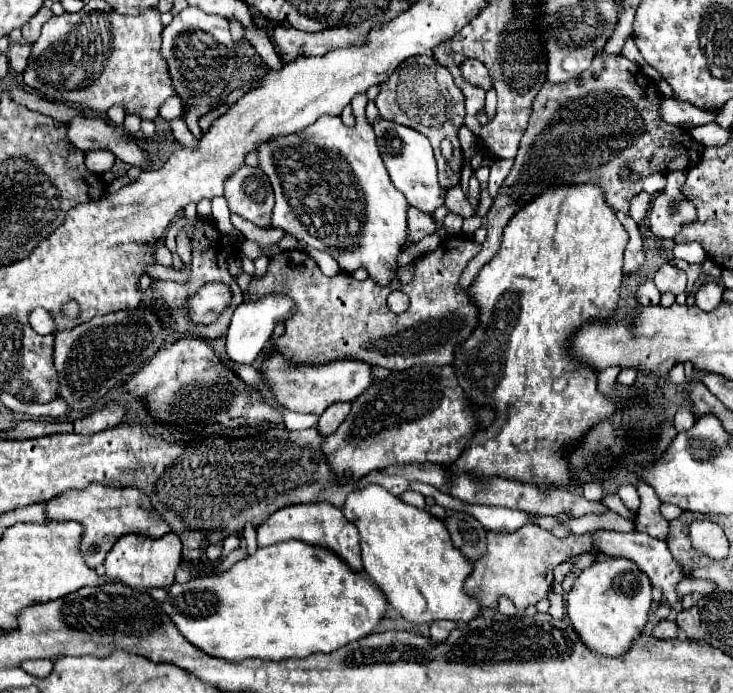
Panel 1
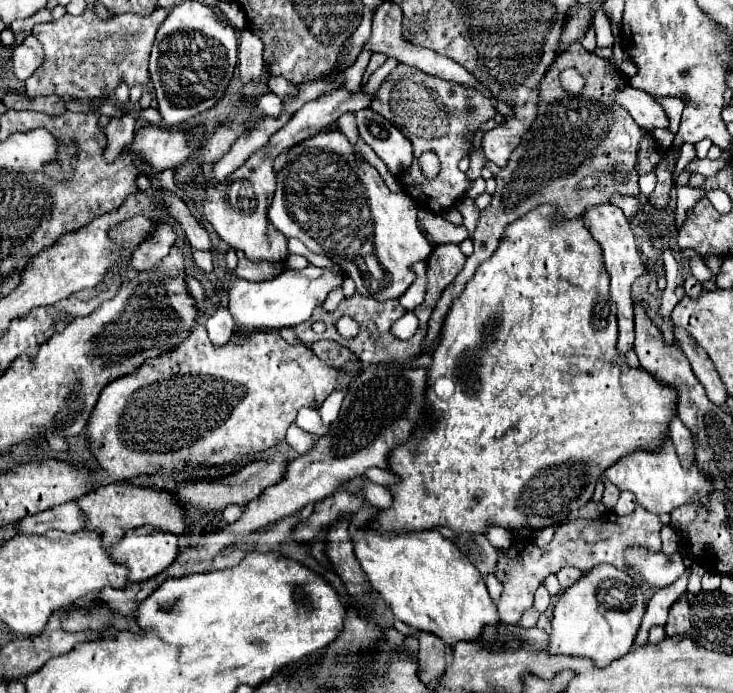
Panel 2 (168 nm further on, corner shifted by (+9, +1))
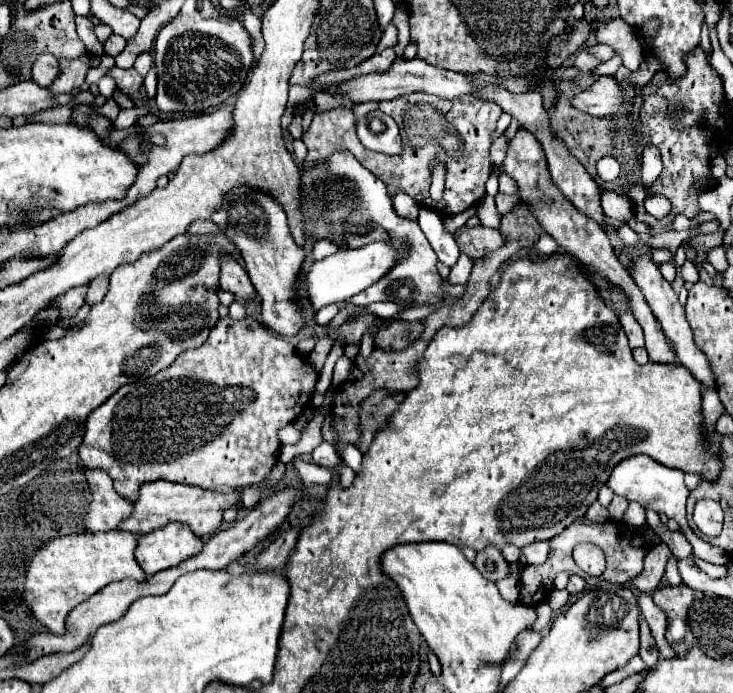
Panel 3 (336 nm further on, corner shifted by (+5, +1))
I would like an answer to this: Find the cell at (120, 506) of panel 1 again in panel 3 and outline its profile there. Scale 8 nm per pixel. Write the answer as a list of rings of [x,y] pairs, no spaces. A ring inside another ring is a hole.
[[[153,481],[141,485],[139,491],[139,501],[133,503],[135,513],[129,517],[129,521],[121,523],[121,529],[131,531],[131,533],[151,533],[155,529],[165,527],[167,523],[185,523],[197,533],[199,537],[209,537],[221,527],[223,513],[237,503],[239,495],[237,491],[231,493],[221,493],[221,491],[205,491],[201,487],[193,485],[181,485],[181,483],[167,483],[167,481]]]

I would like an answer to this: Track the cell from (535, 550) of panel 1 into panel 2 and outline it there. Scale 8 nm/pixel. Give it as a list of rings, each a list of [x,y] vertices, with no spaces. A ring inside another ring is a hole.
[[[637,505],[635,511],[627,517],[607,515],[599,521],[587,521],[587,519],[567,521],[555,529],[551,543],[545,547],[539,547],[533,541],[517,541],[511,549],[503,549],[503,551],[499,549],[495,577],[503,585],[503,593],[497,605],[501,621],[509,621],[513,625],[519,623],[521,613],[533,605],[533,593],[537,591],[537,587],[545,581],[549,573],[557,573],[561,567],[573,565],[573,567],[579,567],[581,571],[589,571],[593,565],[609,563],[609,565],[615,565],[617,569],[625,569],[623,549],[627,549],[629,545],[645,545],[654,553],[661,551],[662,527],[659,515]],[[513,549],[515,553],[511,555]]]

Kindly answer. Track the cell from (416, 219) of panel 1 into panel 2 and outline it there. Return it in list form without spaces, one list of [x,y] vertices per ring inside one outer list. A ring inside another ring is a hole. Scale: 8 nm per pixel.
[[[419,209],[417,221],[419,221],[419,227],[427,233],[427,237],[433,239],[435,245],[439,245],[439,243],[457,243],[459,245],[463,239],[469,237],[469,233],[463,225],[457,227],[457,225],[449,223],[443,215],[427,211],[427,209]]]

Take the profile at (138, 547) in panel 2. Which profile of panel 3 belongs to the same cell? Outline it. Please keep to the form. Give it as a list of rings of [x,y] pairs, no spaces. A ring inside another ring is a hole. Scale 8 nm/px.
[[[169,523],[165,529],[141,535],[135,557],[147,575],[175,567],[187,557],[201,553],[203,539],[197,537],[187,525]]]

